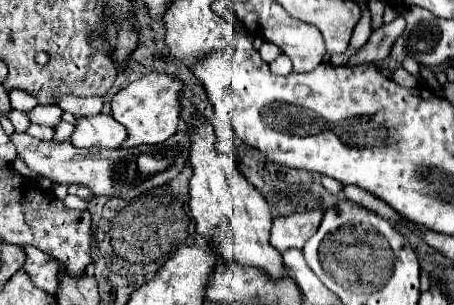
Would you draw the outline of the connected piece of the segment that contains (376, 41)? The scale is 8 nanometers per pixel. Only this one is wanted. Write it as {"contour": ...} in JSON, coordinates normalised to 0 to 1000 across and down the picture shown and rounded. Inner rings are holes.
{"contour":[[[877,52],[859,79],[841,79],[833,98],[819,105],[811,138],[780,170],[767,216],[784,216],[784,210],[797,210],[797,203],[837,203],[837,197],[846,197],[859,177],[859,157],[872,138],[872,125],[890,105],[890,92],[894,92],[890,52]]]}

